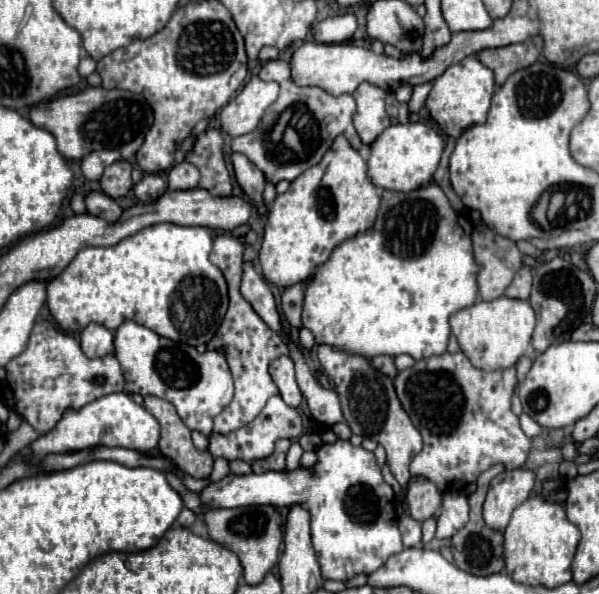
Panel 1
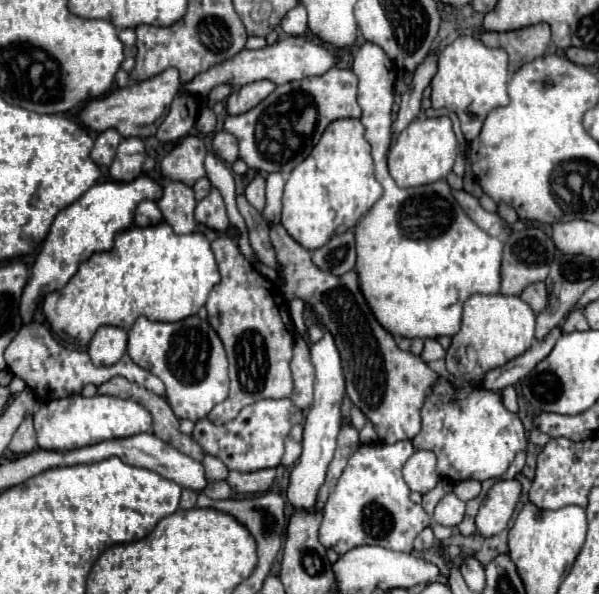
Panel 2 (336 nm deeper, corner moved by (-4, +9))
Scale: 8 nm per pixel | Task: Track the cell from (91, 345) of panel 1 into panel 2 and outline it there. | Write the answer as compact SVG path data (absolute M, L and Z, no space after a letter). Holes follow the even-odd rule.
M102 326L88 346L88 356L94 366L110 366L124 356L126 340L128 332L124 328Z

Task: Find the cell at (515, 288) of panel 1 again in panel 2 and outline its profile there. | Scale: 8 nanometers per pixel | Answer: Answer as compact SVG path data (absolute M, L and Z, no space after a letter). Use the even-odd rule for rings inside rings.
M536 282L536 284L530 284L522 294L520 298L534 310L534 314L540 314L546 304L548 304L548 292L546 292L546 286L544 282Z

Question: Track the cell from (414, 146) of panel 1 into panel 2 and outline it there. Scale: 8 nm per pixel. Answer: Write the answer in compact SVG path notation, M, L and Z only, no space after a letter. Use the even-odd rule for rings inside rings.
M448 116L440 118L416 118L396 140L388 154L388 170L394 182L402 188L424 186L430 182L438 182L448 176L452 164L456 160L458 142L452 130L452 120Z

